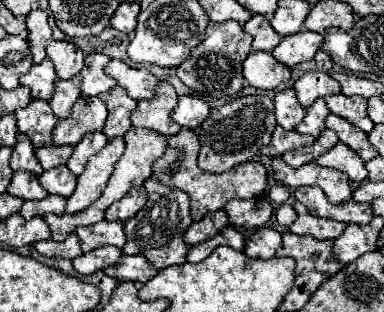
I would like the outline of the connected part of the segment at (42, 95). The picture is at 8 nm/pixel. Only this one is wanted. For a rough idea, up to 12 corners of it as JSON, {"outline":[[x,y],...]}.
{"outline":[[48,58],[20,76],[32,98],[52,98],[56,72]]}

